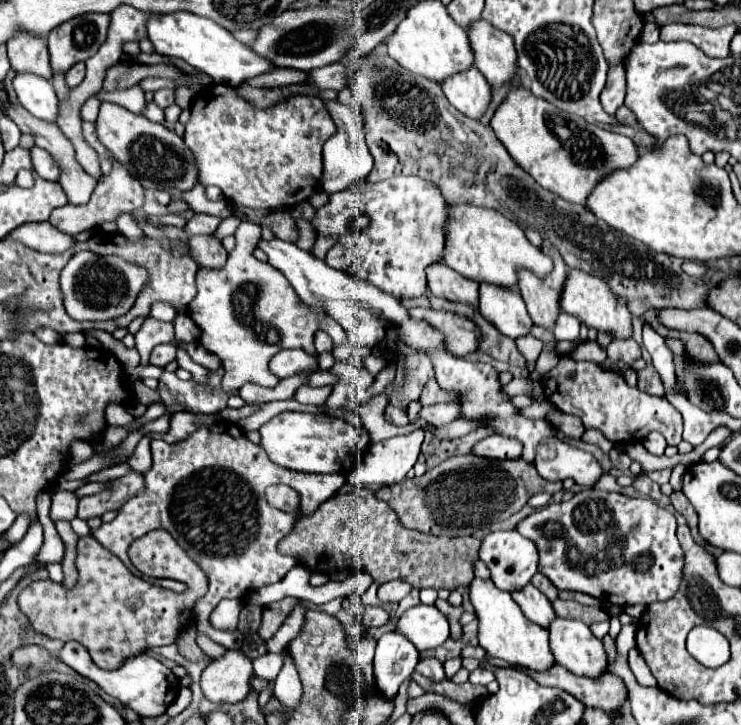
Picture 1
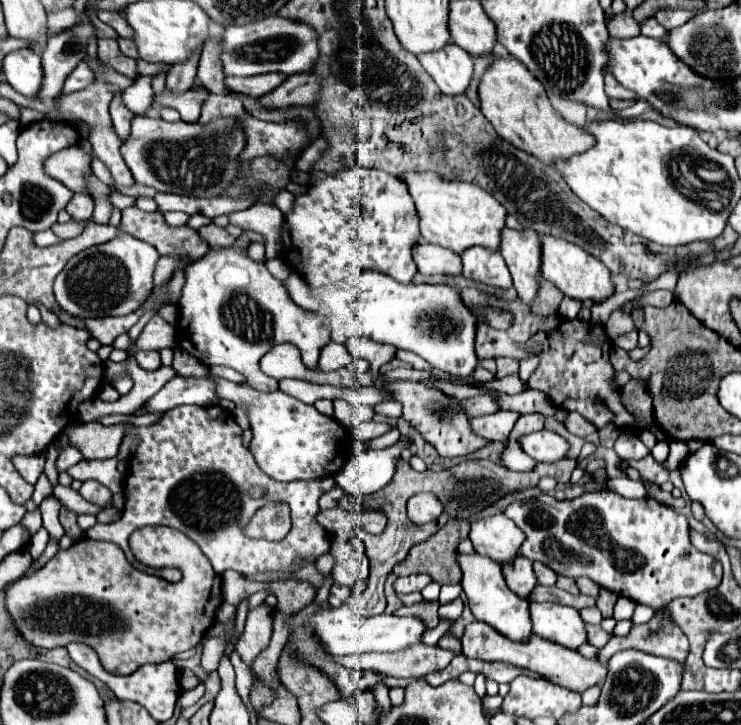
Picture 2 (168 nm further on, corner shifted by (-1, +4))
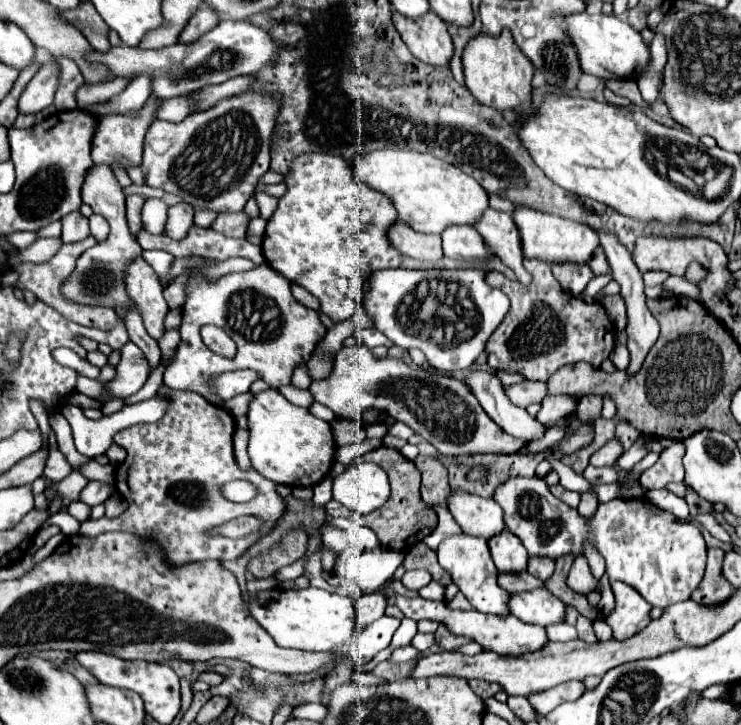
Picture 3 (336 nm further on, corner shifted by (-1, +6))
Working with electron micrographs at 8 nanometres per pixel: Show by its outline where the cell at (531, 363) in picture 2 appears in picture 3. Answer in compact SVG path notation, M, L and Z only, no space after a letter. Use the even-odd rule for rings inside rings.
M523 380L519 384L513 386L505 386L507 388L507 396L511 396L513 404L519 406L529 406L533 402L541 402L549 392L547 392L547 382L529 382Z

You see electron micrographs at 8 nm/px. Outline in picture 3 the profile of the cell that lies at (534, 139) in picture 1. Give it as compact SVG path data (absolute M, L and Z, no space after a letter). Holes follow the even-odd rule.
M503 30L499 36L479 34L471 38L461 54L465 86L481 104L491 104L497 110L519 110L523 104L531 102L531 78L533 64L519 50L509 30Z

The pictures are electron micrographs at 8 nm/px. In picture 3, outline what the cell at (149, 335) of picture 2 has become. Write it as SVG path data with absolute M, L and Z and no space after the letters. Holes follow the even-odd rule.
M137 256L125 268L125 288L127 296L131 298L131 302L143 318L147 334L159 340L165 332L163 318L169 306L163 300L163 288L155 276L155 270L141 256Z

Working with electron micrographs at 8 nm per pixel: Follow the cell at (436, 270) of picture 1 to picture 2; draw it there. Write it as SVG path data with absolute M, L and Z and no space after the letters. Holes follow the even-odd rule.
M425 242L415 246L413 258L419 272L425 276L433 276L433 274L459 276L463 270L461 258L457 254L451 254L451 250L443 250L441 246L431 246Z

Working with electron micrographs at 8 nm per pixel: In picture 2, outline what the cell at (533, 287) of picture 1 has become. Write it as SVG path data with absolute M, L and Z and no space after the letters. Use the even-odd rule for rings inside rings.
M503 230L499 248L505 264L513 276L515 290L523 304L533 306L539 294L537 276L541 274L541 240L535 230Z

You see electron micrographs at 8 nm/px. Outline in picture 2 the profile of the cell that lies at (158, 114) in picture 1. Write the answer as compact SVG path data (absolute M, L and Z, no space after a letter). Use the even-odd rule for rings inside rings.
M139 76L135 86L123 92L123 102L133 114L149 114L153 108L153 90L151 90L151 76Z

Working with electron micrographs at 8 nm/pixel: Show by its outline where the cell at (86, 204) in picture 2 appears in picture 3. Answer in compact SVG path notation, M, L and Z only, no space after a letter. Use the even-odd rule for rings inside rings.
M71 212L71 216L65 216L61 224L63 224L63 234L61 234L63 244L73 244L89 236L87 218L83 218L79 212Z

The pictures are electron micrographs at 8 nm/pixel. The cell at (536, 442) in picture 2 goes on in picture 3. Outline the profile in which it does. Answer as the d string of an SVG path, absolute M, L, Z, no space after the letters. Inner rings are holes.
M469 370L469 374L463 378L463 384L471 390L471 394L477 398L481 408L501 428L505 428L505 432L511 432L513 436L519 436L529 442L543 438L545 434L543 424L531 418L525 408L515 406L507 398L501 380L495 374L485 370Z

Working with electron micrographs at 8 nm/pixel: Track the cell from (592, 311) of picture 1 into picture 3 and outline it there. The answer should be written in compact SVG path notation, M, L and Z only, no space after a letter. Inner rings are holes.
M517 204L513 210L513 220L521 234L521 250L527 258L539 258L545 262L581 262L587 264L599 246L597 232L587 224L539 212L535 208Z

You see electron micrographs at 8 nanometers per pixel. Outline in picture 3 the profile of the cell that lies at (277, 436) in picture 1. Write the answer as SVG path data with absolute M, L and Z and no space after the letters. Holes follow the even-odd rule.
M277 390L255 394L249 406L249 456L253 468L267 480L297 486L315 486L331 470L335 442L331 426L309 414L307 408L293 406Z

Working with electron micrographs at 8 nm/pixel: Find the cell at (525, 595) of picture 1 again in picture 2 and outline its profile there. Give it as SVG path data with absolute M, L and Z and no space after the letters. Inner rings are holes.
M521 556L521 558L515 558L515 564L503 566L507 586L511 588L511 592L515 592L519 598L525 598L527 602L531 602L531 594L537 586L537 578L533 574L531 564L533 564L531 560Z

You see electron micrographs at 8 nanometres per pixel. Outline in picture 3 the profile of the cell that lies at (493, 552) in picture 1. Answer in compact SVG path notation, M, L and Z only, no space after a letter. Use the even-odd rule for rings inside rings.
M451 490L447 508L463 532L489 538L495 536L493 532L501 532L505 528L503 510L493 498L481 498L463 490Z

